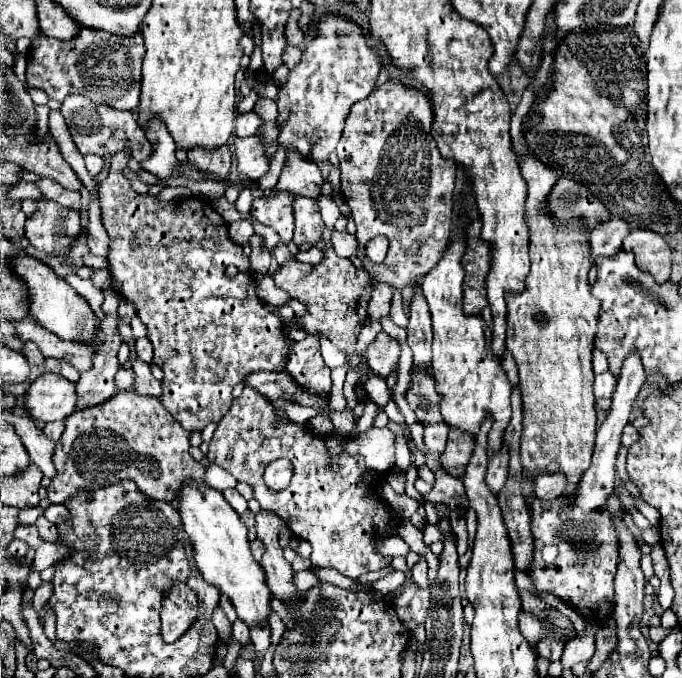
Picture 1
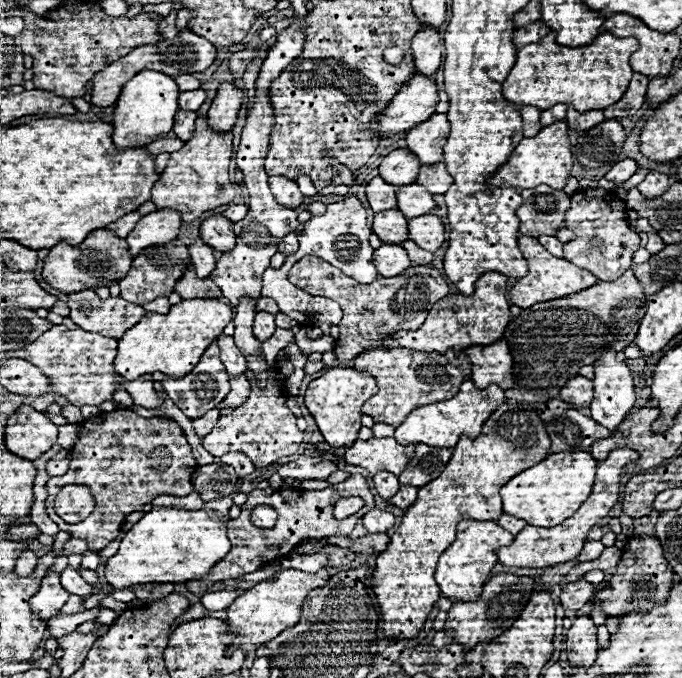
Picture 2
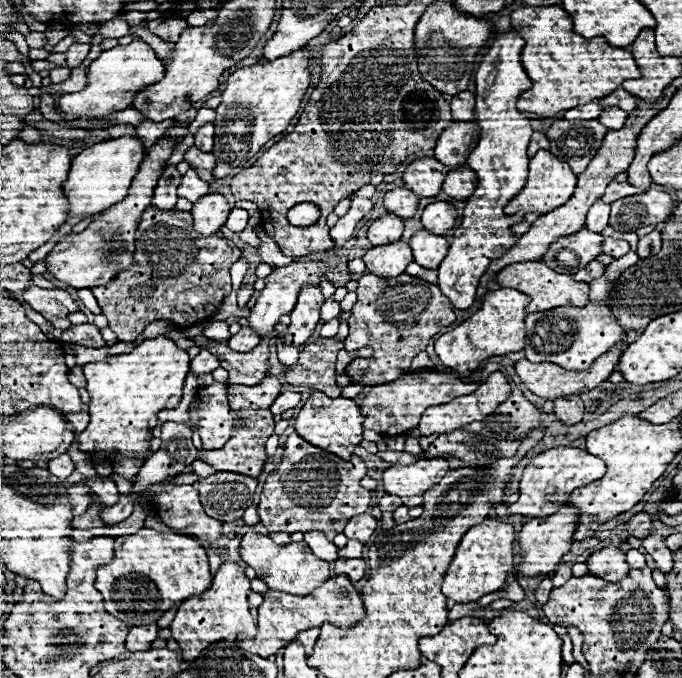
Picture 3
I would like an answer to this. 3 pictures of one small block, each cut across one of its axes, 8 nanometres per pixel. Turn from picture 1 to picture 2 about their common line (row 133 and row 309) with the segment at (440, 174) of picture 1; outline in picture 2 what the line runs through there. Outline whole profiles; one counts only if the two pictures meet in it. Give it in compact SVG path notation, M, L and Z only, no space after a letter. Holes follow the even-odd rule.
M316 256L298 260L290 268L288 280L308 294L334 298L342 306L344 318L338 326L340 338L336 342L336 356L342 362L354 358L352 354L360 352L372 340L380 340L398 330L416 330L424 324L432 306L450 292L446 278L436 268L410 266L410 270L406 270L406 274L400 274L398 278L376 278L372 284L358 284L352 278L346 278L338 268Z

